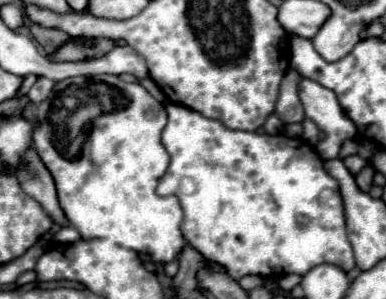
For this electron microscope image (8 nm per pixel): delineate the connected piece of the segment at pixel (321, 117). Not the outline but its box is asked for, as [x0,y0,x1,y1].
[299,78,355,160]

